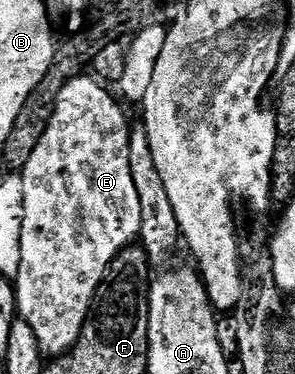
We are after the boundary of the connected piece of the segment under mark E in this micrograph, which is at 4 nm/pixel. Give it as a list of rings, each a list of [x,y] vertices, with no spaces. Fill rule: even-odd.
[[[79,76],[73,78],[68,84],[64,84],[64,88],[60,92],[60,96],[56,100],[56,112],[51,116],[50,122],[46,124],[46,131],[43,138],[39,140],[32,158],[28,161],[26,167],[20,171],[20,180],[24,184],[24,220],[20,228],[20,268],[18,269],[18,276],[16,279],[16,314],[21,321],[28,324],[28,328],[32,328],[32,332],[36,332],[36,344],[42,349],[43,355],[46,356],[61,356],[67,354],[76,344],[76,340],[80,336],[80,332],[86,323],[86,317],[90,315],[90,307],[94,305],[94,297],[98,291],[98,285],[104,280],[106,270],[112,264],[112,260],[116,260],[116,256],[124,249],[125,246],[131,245],[140,235],[140,195],[136,192],[136,183],[132,181],[132,168],[128,166],[128,144],[130,143],[130,131],[132,129],[131,123],[126,123],[126,114],[118,107],[119,99],[109,94],[107,87],[101,81],[95,80],[93,77]]]

